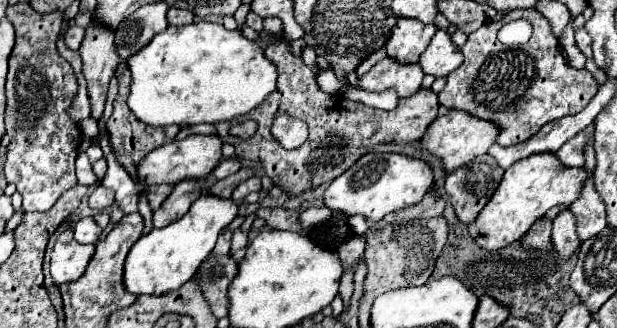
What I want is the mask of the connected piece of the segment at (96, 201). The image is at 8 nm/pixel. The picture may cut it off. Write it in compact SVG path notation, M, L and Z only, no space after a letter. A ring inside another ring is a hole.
M107 187L95 189L95 191L89 195L89 207L91 207L93 211L103 211L103 209L111 207L113 201L115 201L115 193L113 193L111 189L107 189Z

